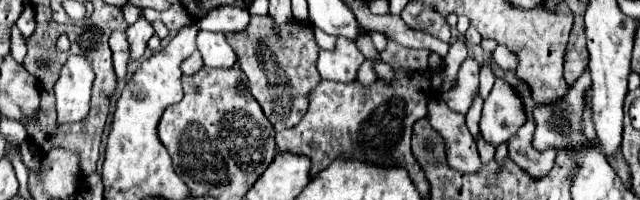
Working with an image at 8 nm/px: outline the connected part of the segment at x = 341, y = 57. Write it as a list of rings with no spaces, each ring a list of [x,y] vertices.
[[[338,38],[334,50],[320,50],[318,72],[324,80],[352,82],[362,62],[364,54],[356,48],[356,44],[348,38]]]

